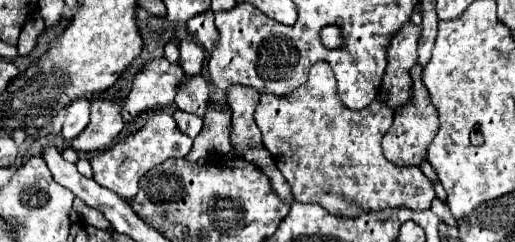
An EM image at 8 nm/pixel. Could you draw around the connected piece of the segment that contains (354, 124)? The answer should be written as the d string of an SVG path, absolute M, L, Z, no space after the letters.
M317 62L311 68L307 84L297 88L293 94L263 94L255 110L255 122L263 134L265 148L275 158L275 164L289 182L297 202L317 202L337 216L355 218L361 212L401 206L411 210L427 210L435 198L433 184L417 166L399 168L391 164L381 152L381 138L393 124L393 110L381 102L371 102L369 108L363 110L349 110L337 96L337 80L327 62Z

